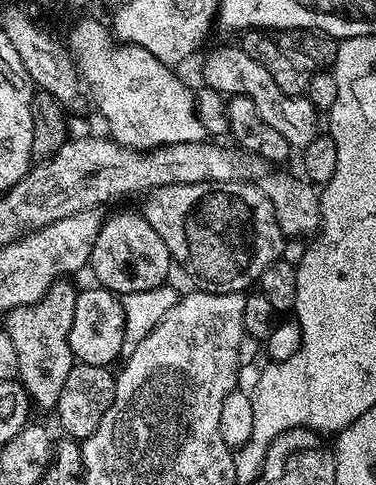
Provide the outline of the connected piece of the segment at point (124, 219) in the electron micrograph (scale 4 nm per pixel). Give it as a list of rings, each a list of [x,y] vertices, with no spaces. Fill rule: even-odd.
[[[141,212],[134,213],[114,213],[103,220],[100,227],[100,235],[96,235],[96,243],[90,252],[89,272],[94,272],[94,277],[99,286],[109,289],[111,293],[125,295],[132,292],[151,291],[161,285],[167,284],[170,273],[170,265],[172,269],[172,258],[168,247],[164,247],[164,239],[160,239],[160,235],[156,235],[156,231],[152,227],[152,223],[148,223],[148,219],[144,219]]]

